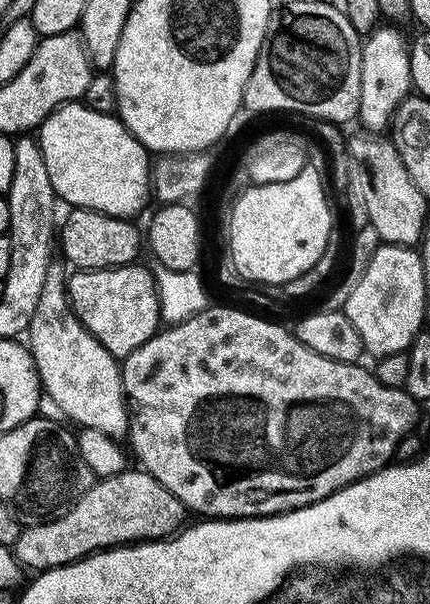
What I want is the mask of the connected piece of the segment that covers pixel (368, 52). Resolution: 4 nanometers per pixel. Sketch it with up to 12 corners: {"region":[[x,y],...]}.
{"region":[[409,38],[363,43],[362,129],[382,135],[412,93]]}

